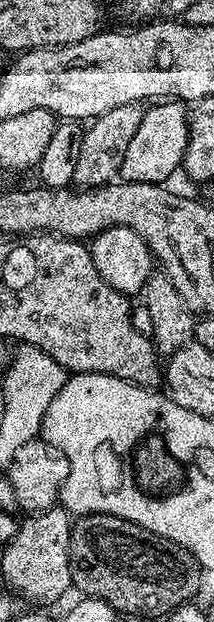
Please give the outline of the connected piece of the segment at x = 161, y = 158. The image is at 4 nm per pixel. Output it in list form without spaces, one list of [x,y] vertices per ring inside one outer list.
[[[167,100],[162,104],[148,105],[143,112],[141,128],[137,128],[133,140],[129,140],[129,148],[125,148],[125,158],[119,169],[122,181],[166,183],[166,178],[182,167],[188,121],[189,110],[182,101]]]

